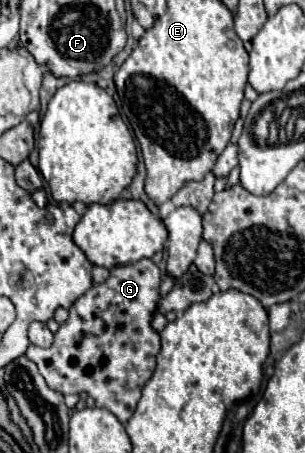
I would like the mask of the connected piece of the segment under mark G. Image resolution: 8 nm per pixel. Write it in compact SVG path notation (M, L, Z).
M140 259L134 265L114 267L104 283L94 283L90 291L76 299L70 307L70 317L54 333L54 343L48 349L30 345L26 351L26 357L38 365L48 387L62 395L86 393L94 399L96 407L112 411L120 423L126 423L138 405L144 383L154 373L156 355L160 351L160 335L150 325L160 301L160 281L160 269L152 259Z

